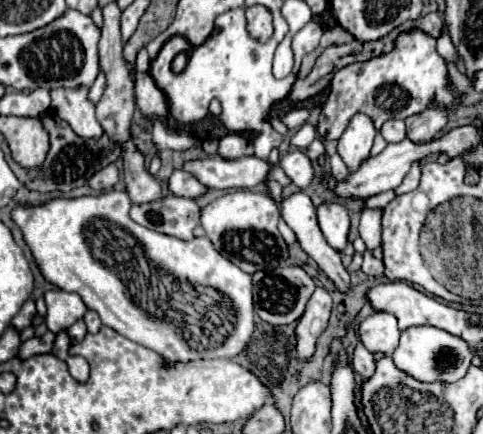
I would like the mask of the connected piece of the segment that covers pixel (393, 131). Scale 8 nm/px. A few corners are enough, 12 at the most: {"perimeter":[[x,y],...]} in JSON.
{"perimeter":[[400,119],[386,121],[380,129],[388,143],[406,139],[406,127]]}

